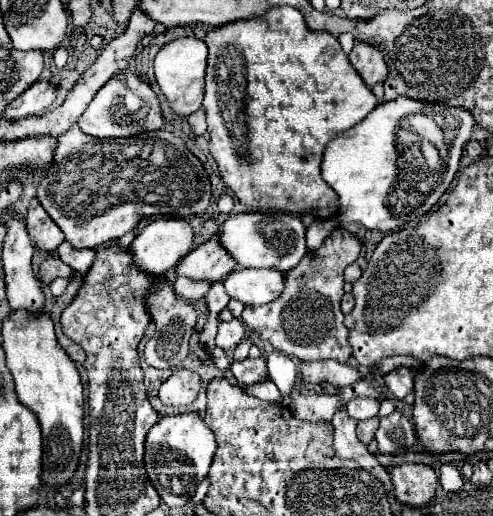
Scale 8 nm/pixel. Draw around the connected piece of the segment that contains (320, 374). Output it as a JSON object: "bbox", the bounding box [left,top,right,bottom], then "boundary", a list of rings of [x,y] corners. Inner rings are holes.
{"bbox":[298,361,364,387],"boundary":[[[300,361],[298,371],[302,381],[310,385],[318,385],[326,381],[336,387],[346,387],[364,379],[364,375],[356,367],[338,361],[312,361],[312,363]]]}

